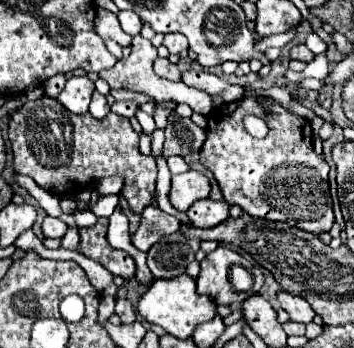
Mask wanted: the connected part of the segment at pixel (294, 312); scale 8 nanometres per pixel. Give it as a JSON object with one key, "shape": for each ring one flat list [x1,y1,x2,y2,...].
{"shape":[[278,290,278,300,280,300,280,306,288,312,288,316,290,316,292,322,308,324,316,316,316,312,308,306,308,302,304,298,294,296,294,294,286,292,286,290]]}

